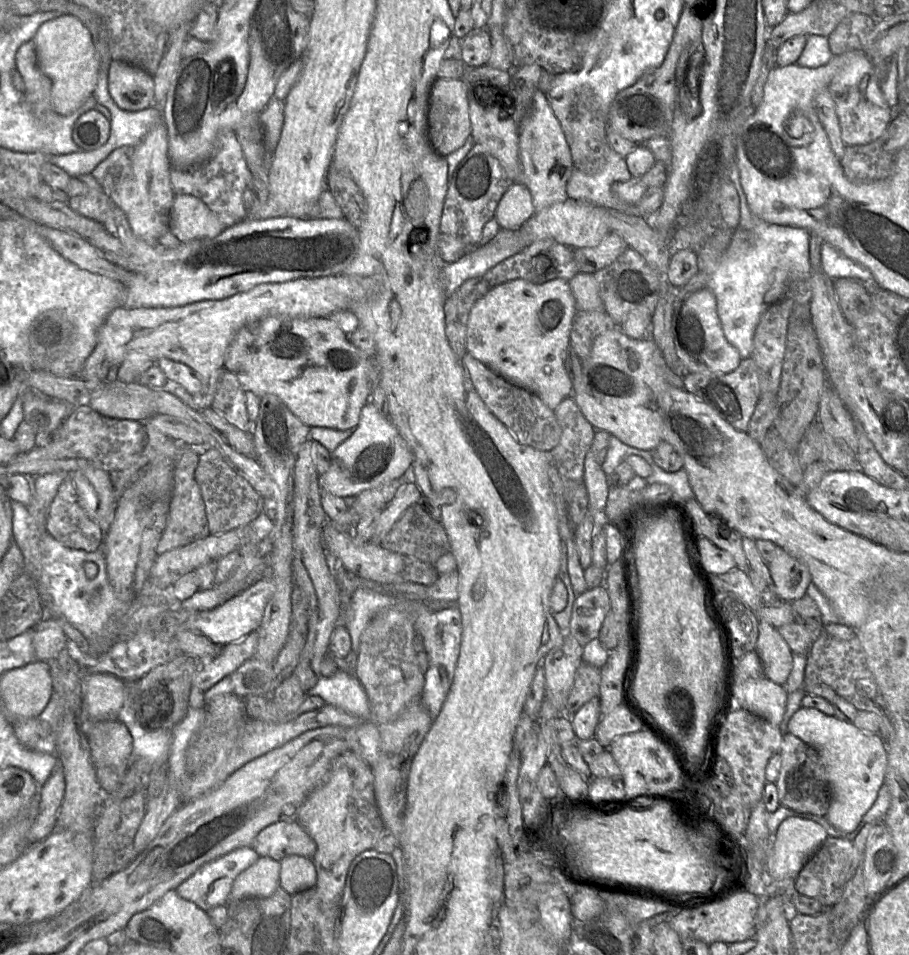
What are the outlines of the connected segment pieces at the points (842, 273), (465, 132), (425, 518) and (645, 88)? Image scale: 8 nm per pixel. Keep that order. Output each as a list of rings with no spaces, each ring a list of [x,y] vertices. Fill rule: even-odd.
[[[827,243],[821,245],[821,270],[831,279],[840,277],[860,281],[873,279],[873,275],[868,269],[846,257]]]
[[[437,77],[430,90],[427,118],[428,139],[439,155],[447,157],[459,149],[472,135],[468,93],[465,83],[459,79]]]
[[[420,503],[409,506],[382,539],[383,548],[433,565],[445,553],[450,552],[450,542],[441,522],[435,521]]]
[[[682,8],[670,47],[662,64],[647,70],[635,84],[620,91],[612,101],[607,123],[610,129],[637,144],[656,137],[670,138],[676,105],[675,71],[680,54],[692,30],[697,29],[697,17],[692,8]]]

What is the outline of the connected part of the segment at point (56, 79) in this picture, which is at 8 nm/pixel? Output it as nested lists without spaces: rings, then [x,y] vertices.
[[[64,13],[44,22],[32,40],[39,67],[52,84],[51,102],[54,111],[60,115],[73,113],[93,95],[101,67],[89,29],[76,16]]]

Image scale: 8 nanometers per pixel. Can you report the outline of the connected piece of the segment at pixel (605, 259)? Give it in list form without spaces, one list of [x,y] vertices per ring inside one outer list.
[[[615,232],[608,233],[596,247],[583,247],[573,250],[579,272],[595,273],[612,264],[628,245]]]

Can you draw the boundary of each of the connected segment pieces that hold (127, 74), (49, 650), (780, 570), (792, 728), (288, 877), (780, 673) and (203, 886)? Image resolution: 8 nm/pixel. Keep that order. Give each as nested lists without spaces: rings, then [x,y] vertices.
[[[112,60],[108,71],[108,90],[123,110],[140,111],[154,105],[154,76],[123,60]]]
[[[57,619],[42,620],[34,626],[33,646],[37,661],[47,661],[67,646],[69,639]]]
[[[776,546],[775,557],[768,564],[768,567],[772,577],[772,592],[769,594],[770,599],[792,603],[807,594],[807,587],[812,583],[808,567],[792,557],[785,550]]]
[[[801,707],[789,720],[787,731],[814,747],[820,755],[831,795],[825,817],[836,829],[853,832],[884,784],[888,763],[886,744],[879,735],[815,708]]]
[[[290,855],[280,865],[280,887],[291,896],[315,887],[317,872],[310,858]]]
[[[759,621],[754,650],[762,662],[764,676],[784,686],[791,672],[793,653],[777,628],[766,621]]]
[[[251,847],[237,848],[203,865],[175,890],[206,912],[212,907],[227,905],[234,880],[259,857]]]

